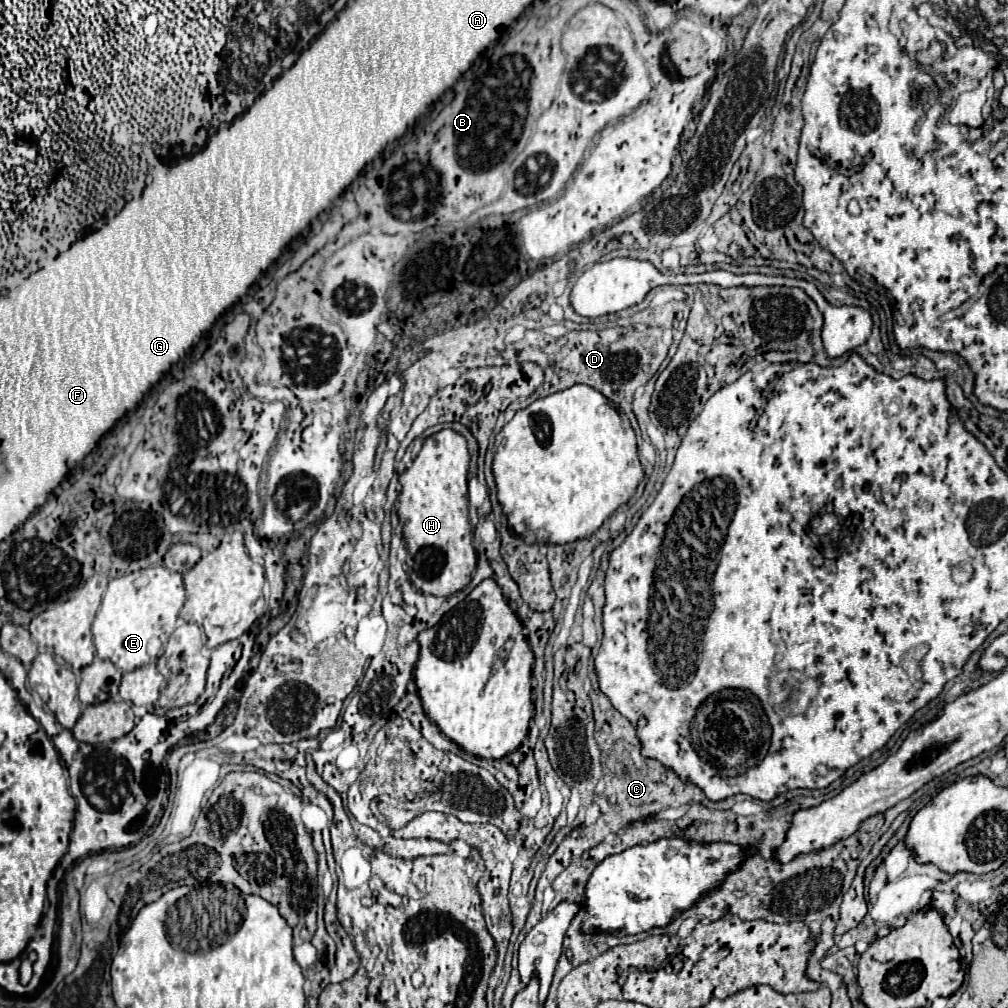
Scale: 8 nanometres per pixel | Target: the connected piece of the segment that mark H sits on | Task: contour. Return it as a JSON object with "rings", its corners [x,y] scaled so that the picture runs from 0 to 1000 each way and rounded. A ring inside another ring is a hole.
{"rings":[[[438,426],[421,438],[409,463],[395,473],[399,481],[399,489],[395,493],[395,513],[397,519],[401,519],[399,529],[407,551],[403,559],[405,570],[419,588],[446,592],[466,578],[468,566],[472,564],[472,547],[468,543],[468,523],[464,517],[464,457],[466,449],[462,436],[448,426]]]}

